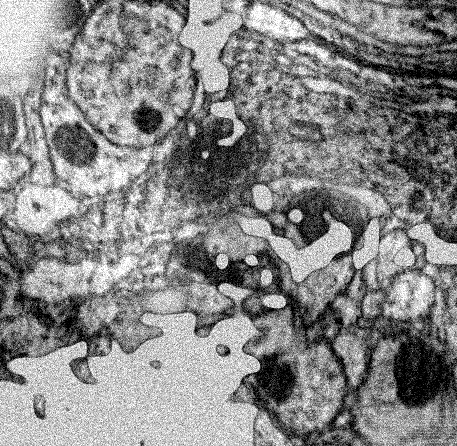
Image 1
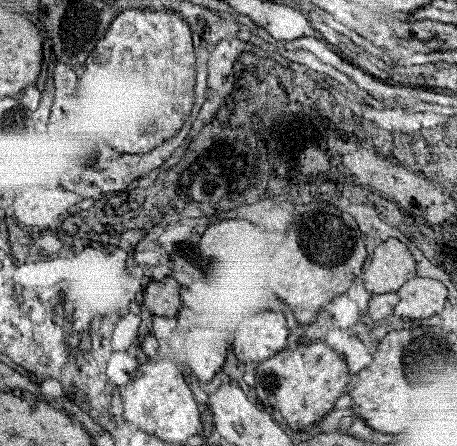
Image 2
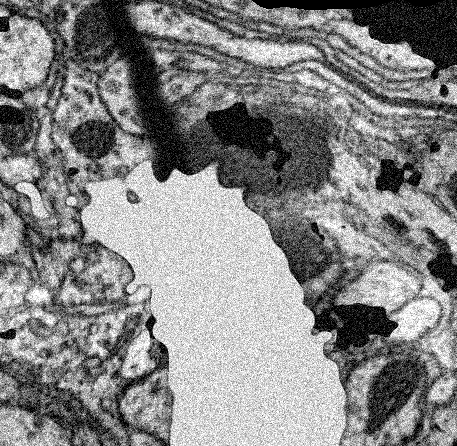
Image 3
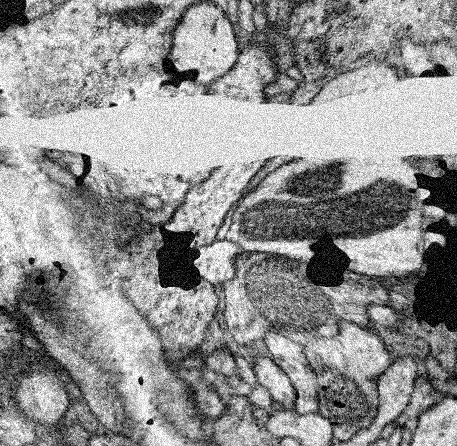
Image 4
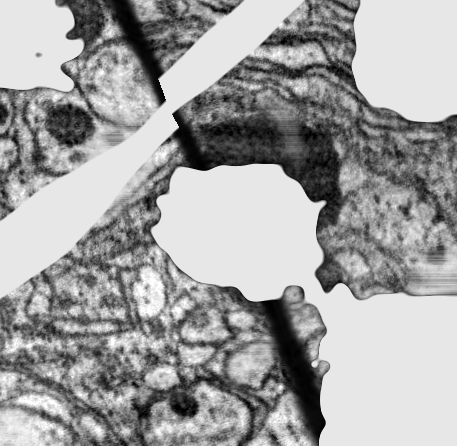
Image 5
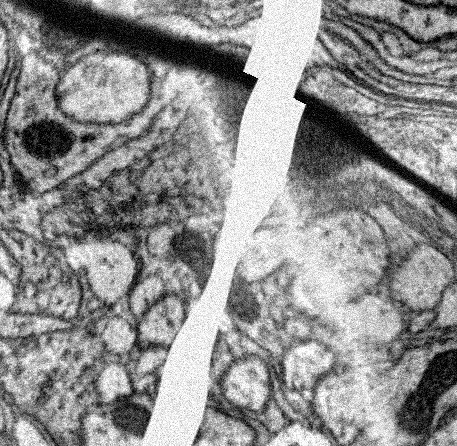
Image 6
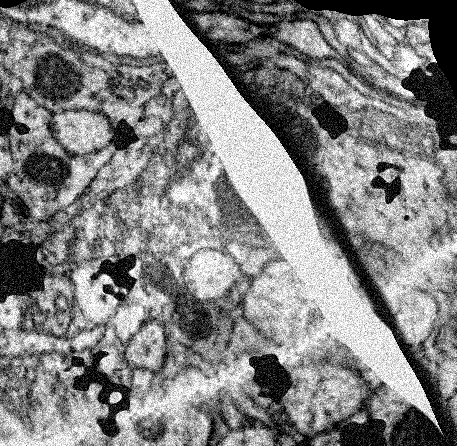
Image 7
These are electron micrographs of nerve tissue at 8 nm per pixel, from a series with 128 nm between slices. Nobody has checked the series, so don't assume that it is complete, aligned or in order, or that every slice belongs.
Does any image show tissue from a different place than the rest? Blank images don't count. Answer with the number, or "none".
4

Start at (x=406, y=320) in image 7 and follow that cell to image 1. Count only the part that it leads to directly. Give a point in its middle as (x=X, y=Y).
(x=405, y=296)

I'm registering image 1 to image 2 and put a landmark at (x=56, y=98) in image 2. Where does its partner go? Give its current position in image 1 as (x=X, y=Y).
(x=43, y=90)

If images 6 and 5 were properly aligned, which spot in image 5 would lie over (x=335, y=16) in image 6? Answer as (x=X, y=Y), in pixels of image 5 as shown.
(x=332, y=17)

